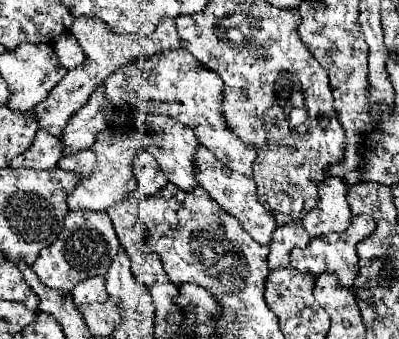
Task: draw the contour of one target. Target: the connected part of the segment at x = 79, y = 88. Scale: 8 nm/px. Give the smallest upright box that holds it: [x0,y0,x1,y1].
[34,16,178,136]

